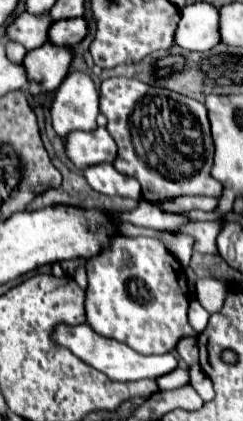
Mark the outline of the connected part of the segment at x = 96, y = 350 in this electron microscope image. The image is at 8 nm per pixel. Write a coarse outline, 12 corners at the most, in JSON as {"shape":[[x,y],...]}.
{"shape":[[55,325],[53,343],[111,381],[157,379],[177,357],[141,355],[89,325]]}

